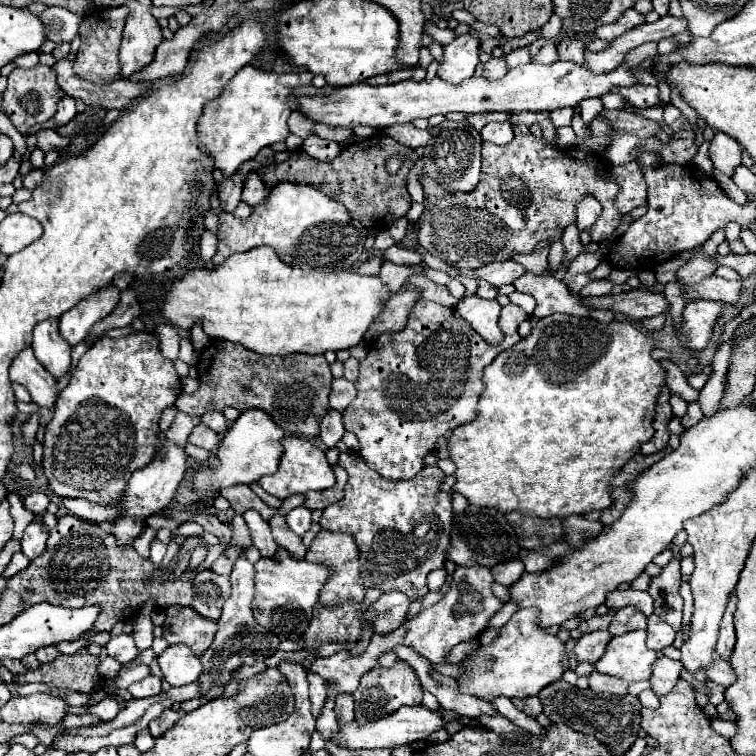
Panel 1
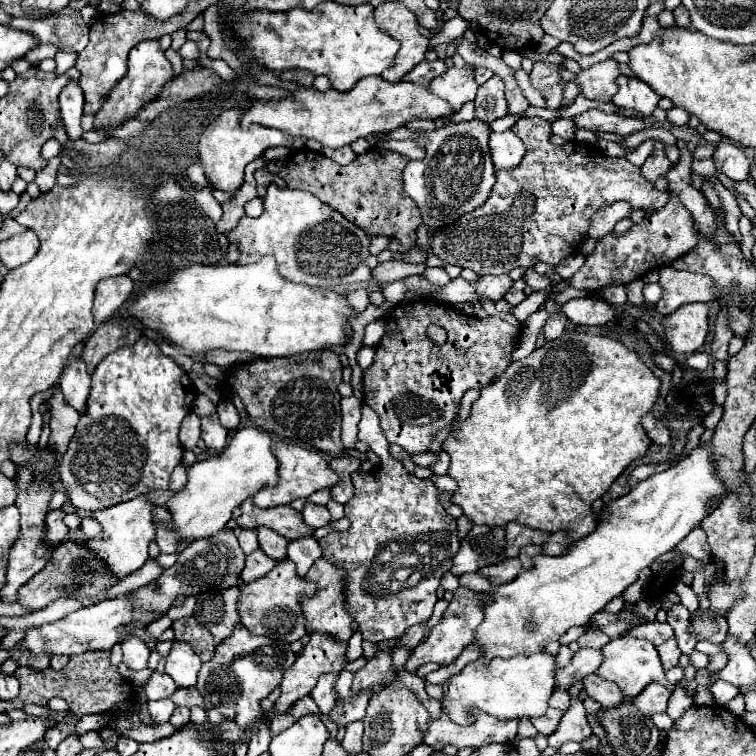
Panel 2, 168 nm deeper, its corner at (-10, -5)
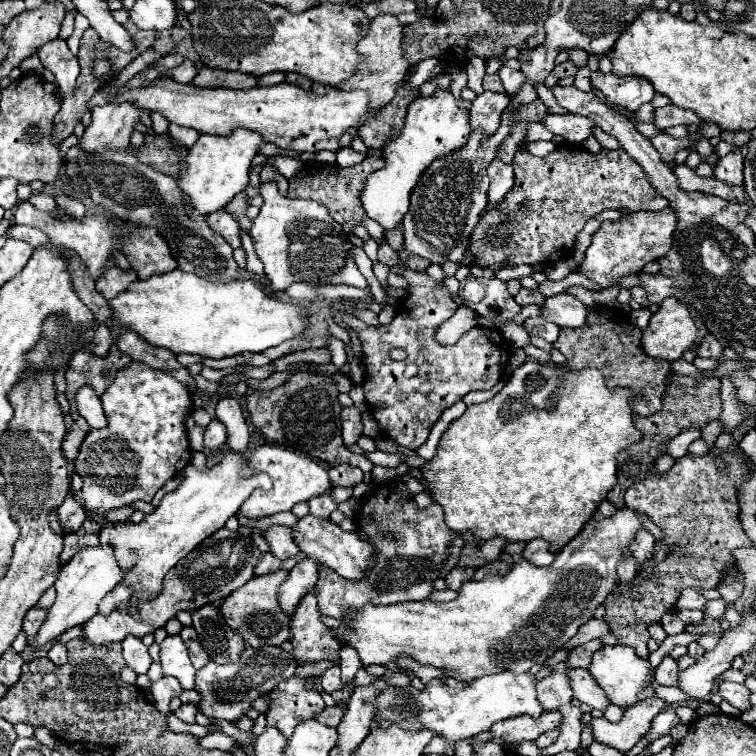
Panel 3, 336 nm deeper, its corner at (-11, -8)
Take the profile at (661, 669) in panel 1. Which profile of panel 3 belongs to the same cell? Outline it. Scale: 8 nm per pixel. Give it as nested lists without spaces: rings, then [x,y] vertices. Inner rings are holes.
[[[656,696],[630,706],[622,720],[608,722],[604,718],[592,718],[592,736],[596,742],[612,746],[620,752],[628,752],[648,730],[654,716],[666,708],[666,702]]]

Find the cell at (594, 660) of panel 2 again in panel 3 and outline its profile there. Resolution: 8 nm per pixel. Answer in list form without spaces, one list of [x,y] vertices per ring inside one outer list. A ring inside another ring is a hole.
[[[564,672],[540,680],[536,684],[536,692],[538,692],[538,702],[544,710],[558,710],[560,706],[572,700],[572,692],[568,688],[568,676],[564,676]]]

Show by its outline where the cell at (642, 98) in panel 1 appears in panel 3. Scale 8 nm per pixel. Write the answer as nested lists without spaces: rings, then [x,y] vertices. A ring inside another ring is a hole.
[[[592,72],[590,82],[596,90],[600,90],[610,104],[628,108],[630,112],[638,110],[642,104],[654,98],[654,88],[646,78],[640,76],[616,76]]]

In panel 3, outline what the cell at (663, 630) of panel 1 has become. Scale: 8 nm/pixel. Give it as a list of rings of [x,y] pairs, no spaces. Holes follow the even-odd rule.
[[[664,656],[660,666],[654,672],[654,678],[662,686],[676,686],[678,684],[678,666],[672,656]]]

